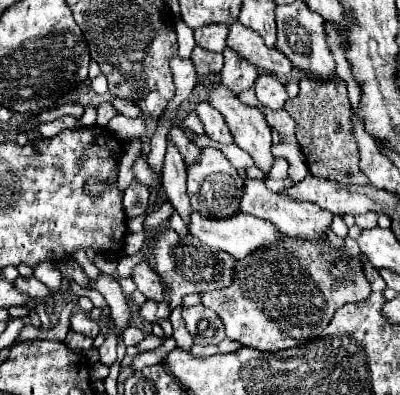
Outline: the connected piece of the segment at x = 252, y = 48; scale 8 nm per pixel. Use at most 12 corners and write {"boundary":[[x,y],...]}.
{"boundary":[[240,22],[228,26],[226,42],[258,70],[290,76],[292,64]]}

